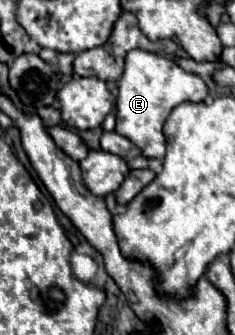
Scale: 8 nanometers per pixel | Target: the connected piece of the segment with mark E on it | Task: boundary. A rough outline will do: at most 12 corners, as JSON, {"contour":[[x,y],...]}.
{"contour":[[126,55],[116,133],[162,159],[170,111],[200,103],[206,83],[172,59]]}

